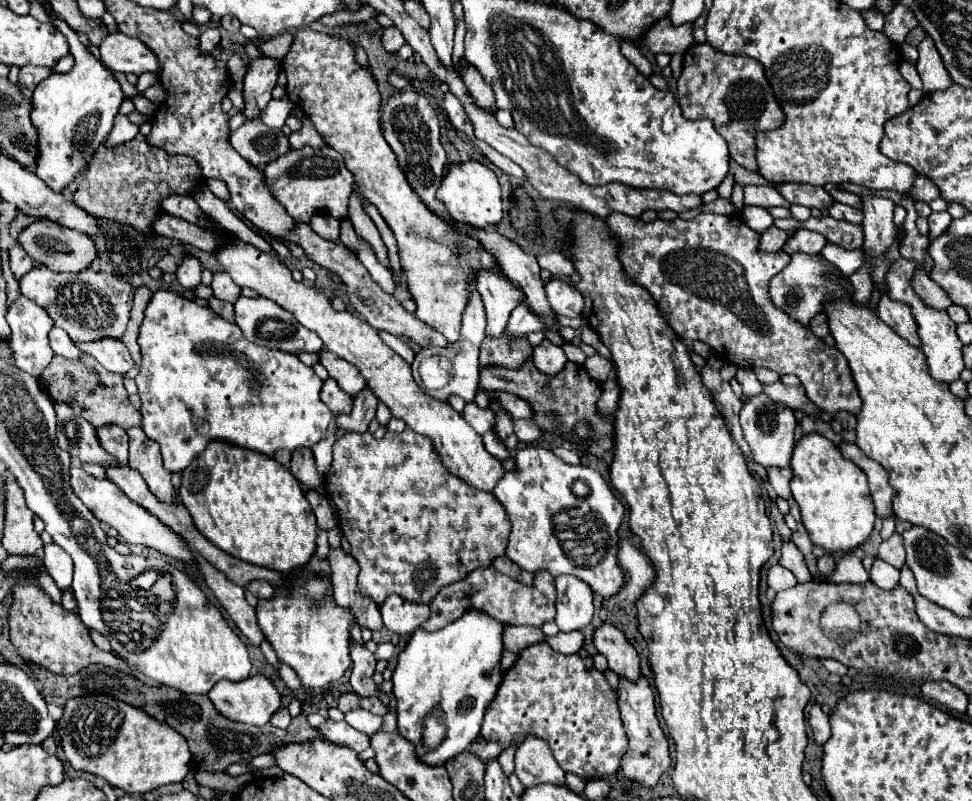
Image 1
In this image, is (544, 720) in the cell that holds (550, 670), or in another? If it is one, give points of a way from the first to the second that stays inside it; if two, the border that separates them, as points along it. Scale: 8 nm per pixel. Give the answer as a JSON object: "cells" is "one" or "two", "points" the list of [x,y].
{"cells":"one","points":[[523,676],[548,711]]}

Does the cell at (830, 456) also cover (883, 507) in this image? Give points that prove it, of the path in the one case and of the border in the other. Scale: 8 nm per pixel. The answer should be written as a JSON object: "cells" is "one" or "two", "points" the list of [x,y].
{"cells":"two","points":[[838,446],[838,449],[846,459],[853,461],[866,473],[877,517]]}

